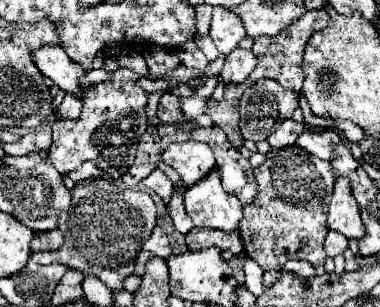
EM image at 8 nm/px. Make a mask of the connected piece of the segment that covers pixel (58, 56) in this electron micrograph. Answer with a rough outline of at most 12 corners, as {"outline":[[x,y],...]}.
{"outline":[[43,46],[33,62],[63,92],[81,100],[95,88],[61,46]]}

